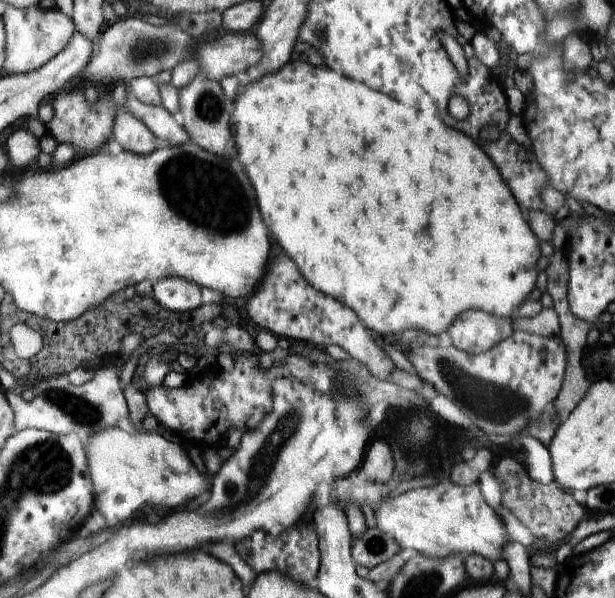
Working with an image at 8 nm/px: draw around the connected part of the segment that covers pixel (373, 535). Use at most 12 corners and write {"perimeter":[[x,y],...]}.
{"perimeter":[[367,527],[349,550],[372,569],[401,548],[391,533]]}

